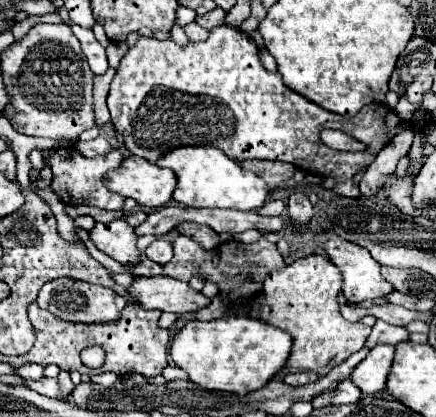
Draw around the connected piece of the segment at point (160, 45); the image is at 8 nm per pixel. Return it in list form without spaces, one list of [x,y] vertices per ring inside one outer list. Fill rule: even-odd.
[[[217,26],[211,30],[211,36],[205,42],[193,42],[185,48],[177,46],[173,40],[155,40],[155,38],[139,38],[133,48],[123,56],[117,74],[111,82],[111,90],[107,96],[111,122],[117,132],[123,134],[125,148],[141,156],[149,162],[157,162],[161,154],[177,148],[177,146],[197,146],[197,144],[213,144],[221,148],[231,160],[281,160],[289,162],[309,174],[331,176],[337,180],[337,194],[347,198],[361,196],[359,186],[353,182],[353,176],[367,168],[375,156],[399,134],[405,126],[413,128],[413,122],[403,120],[397,112],[385,104],[367,104],[359,110],[357,116],[347,118],[335,112],[327,112],[301,94],[289,90],[279,72],[267,72],[259,60],[259,50],[255,42],[241,30],[231,26]],[[333,128],[341,130],[355,140],[367,144],[365,152],[337,152],[323,144],[321,148],[321,130]]]

